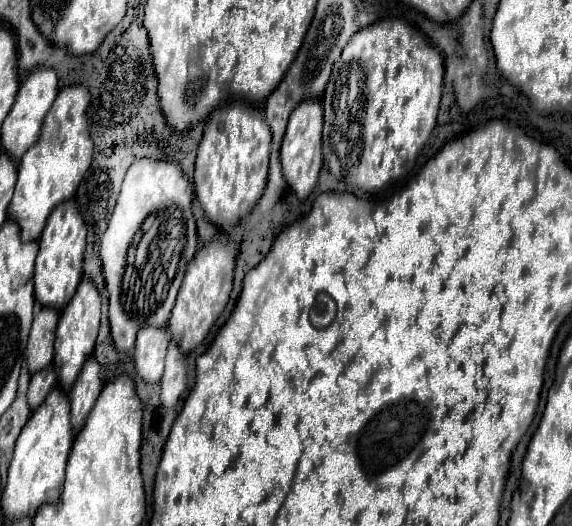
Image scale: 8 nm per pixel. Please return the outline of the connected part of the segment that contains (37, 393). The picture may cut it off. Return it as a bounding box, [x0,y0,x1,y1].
[28,367,56,409]

